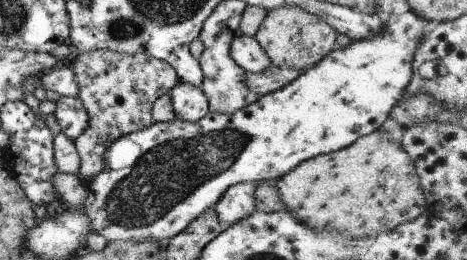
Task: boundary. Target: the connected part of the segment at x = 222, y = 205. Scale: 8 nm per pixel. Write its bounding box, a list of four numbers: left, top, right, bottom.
[213,181,256,225]

